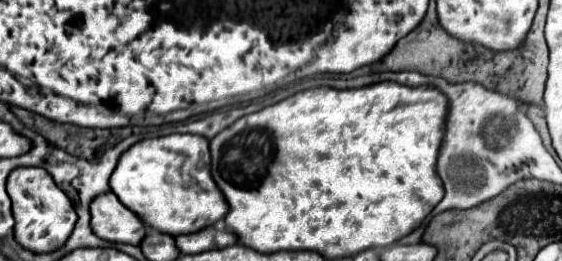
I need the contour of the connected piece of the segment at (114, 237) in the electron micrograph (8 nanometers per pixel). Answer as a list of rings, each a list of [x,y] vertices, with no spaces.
[[[105,192],[93,198],[91,228],[99,238],[111,242],[141,244],[145,236],[145,224],[141,218],[123,206],[113,192]]]

